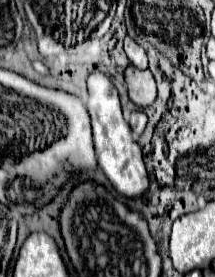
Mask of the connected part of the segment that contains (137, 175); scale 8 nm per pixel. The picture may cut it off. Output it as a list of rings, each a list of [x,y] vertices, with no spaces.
[[[94,71],[86,79],[88,85],[88,113],[92,117],[94,147],[98,155],[98,165],[114,185],[114,189],[124,197],[138,197],[148,189],[148,173],[144,167],[140,145],[130,135],[130,125],[122,117],[118,89],[112,85],[110,77],[102,71]]]

